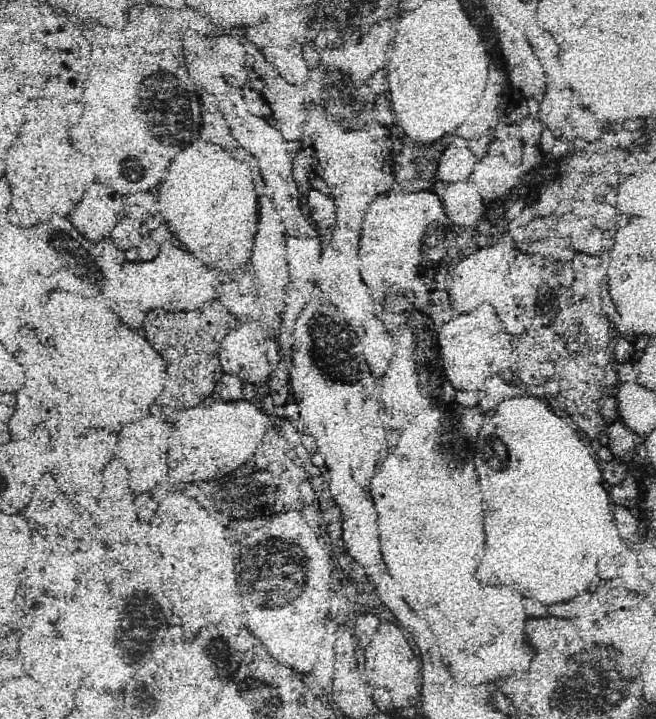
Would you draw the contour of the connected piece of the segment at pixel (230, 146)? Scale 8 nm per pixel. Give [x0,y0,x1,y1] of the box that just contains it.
[200,112,262,192]

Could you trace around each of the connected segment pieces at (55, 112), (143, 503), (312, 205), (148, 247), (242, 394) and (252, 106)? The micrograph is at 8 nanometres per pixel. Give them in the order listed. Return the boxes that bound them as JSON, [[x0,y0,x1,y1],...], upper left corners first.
[[4,100,92,228],[134,494,156,524],[306,187,334,228],[136,236,156,260],[214,372,254,402],[242,86,270,116]]

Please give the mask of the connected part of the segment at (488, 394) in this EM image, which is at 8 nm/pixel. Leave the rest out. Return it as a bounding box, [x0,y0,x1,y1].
[478,374,508,412]

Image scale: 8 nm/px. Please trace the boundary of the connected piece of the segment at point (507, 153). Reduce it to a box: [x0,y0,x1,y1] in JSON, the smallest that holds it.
[502,140,522,164]

